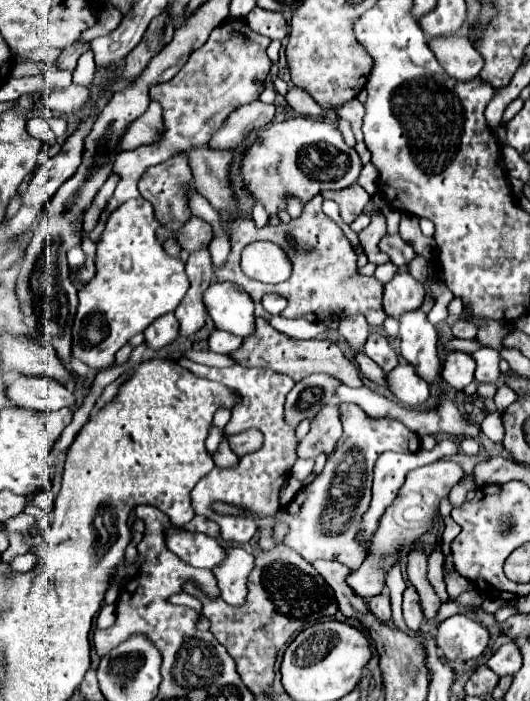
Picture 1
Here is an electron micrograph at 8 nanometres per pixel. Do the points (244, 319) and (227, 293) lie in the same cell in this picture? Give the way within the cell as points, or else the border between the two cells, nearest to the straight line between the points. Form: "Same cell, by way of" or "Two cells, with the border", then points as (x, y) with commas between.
Same cell, by way of (232, 309)

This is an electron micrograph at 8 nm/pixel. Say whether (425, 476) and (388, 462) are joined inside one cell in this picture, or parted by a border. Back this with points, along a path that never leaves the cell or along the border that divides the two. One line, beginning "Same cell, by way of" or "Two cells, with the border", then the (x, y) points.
Two cells, with the border (372, 541), (380, 525), (381, 517), (384, 517), (385, 511), (397, 498), (406, 476), (413, 469), (424, 467), (443, 458)

